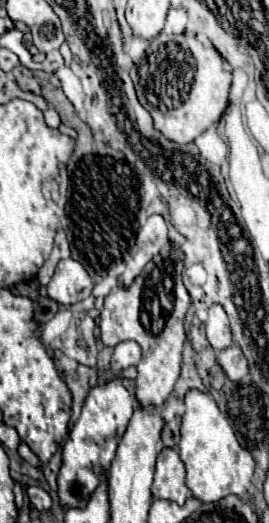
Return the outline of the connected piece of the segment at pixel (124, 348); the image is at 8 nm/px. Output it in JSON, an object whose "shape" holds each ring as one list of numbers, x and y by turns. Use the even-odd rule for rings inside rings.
{"shape":[[121,342,115,346,115,352,113,352,113,358,111,358,111,368,113,372,121,372,129,366,137,366,141,358,141,348,137,342]]}

